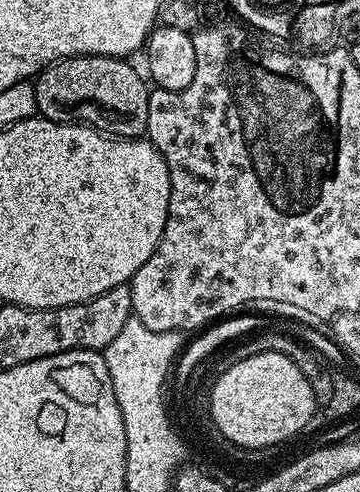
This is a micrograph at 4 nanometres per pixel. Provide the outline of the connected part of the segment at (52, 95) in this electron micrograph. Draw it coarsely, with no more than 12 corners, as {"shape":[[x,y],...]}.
{"shape":[[64,58],[34,79],[39,117],[118,138],[148,128],[124,58]]}

